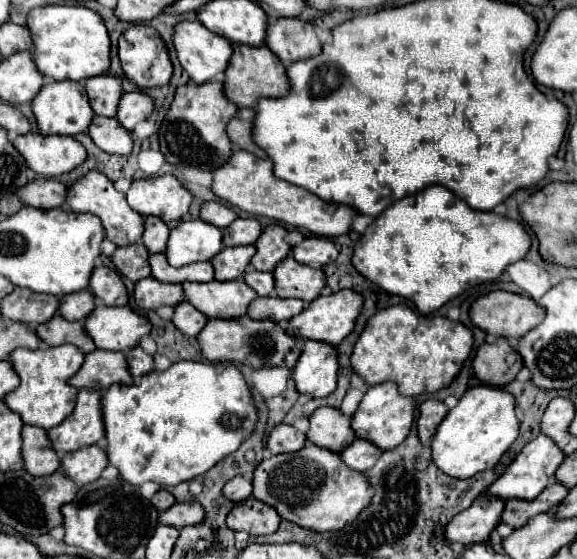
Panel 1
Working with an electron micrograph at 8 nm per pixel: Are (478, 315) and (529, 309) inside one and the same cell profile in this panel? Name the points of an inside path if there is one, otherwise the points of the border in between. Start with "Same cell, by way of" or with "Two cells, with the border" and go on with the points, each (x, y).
Same cell, by way of (493, 311)

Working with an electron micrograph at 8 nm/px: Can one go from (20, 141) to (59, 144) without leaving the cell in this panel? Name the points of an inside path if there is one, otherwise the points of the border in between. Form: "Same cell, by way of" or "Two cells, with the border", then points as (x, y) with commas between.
Same cell, by way of (28, 149), (56, 147)

